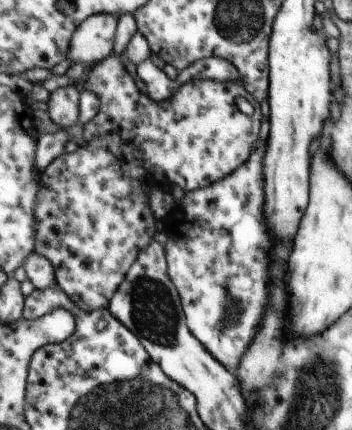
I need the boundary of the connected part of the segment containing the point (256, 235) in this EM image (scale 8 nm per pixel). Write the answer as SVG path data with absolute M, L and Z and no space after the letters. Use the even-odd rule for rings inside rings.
M259 139L259 145L255 145L255 153L247 157L247 165L239 165L235 173L229 173L227 177L213 181L211 185L195 191L185 191L179 205L173 205L171 215L167 219L181 219L187 223L187 231L179 227L179 237L167 239L163 245L163 257L167 261L167 277L171 285L175 287L181 305L183 315L187 321L187 329L199 343L203 343L205 351L227 369L237 367L239 357L247 349L251 337L257 331L263 307L267 303L267 257L265 251L269 249L269 237L265 229L265 213L263 213L263 153L265 153L267 141ZM225 307L233 307L233 311L227 313Z

